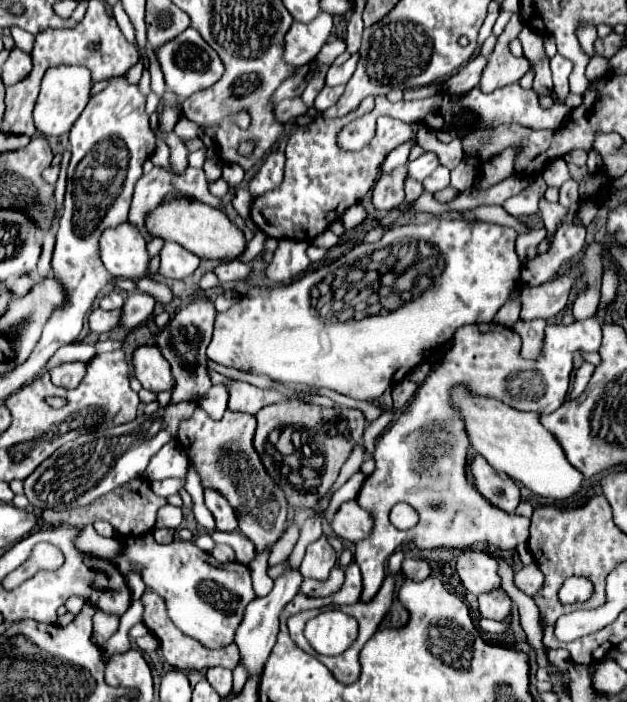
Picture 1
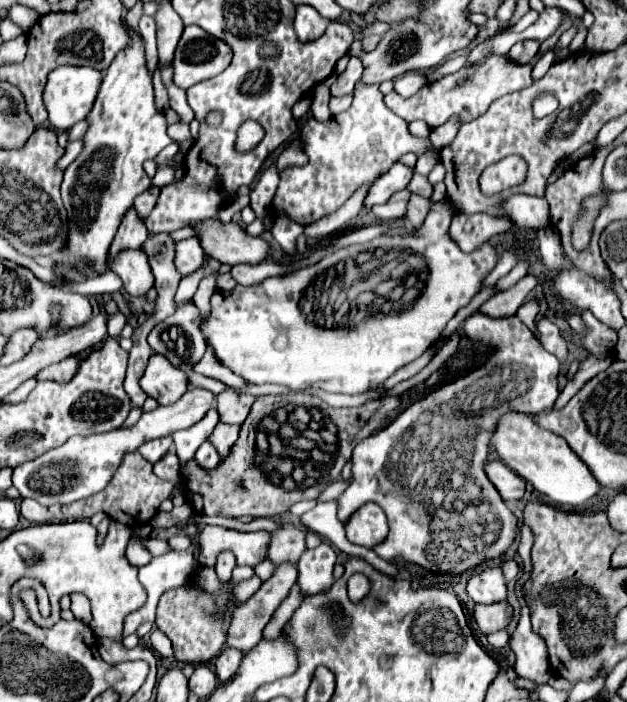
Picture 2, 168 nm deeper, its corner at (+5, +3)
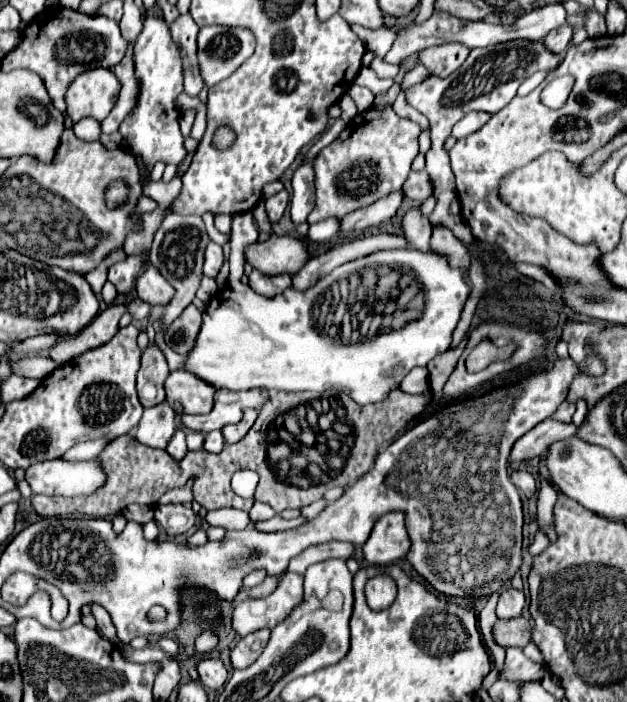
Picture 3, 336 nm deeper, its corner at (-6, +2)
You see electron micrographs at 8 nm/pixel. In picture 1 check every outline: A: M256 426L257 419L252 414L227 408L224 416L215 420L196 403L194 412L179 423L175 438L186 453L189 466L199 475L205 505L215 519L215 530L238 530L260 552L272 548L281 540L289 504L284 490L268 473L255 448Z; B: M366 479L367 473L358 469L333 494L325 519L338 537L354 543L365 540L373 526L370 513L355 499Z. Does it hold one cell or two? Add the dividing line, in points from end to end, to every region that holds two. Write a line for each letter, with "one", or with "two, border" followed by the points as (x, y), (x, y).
A: two, border (204, 490), (215, 490), (233, 509), (237, 529)
B: two, border (354, 499), (347, 499), (334, 512), (330, 523)

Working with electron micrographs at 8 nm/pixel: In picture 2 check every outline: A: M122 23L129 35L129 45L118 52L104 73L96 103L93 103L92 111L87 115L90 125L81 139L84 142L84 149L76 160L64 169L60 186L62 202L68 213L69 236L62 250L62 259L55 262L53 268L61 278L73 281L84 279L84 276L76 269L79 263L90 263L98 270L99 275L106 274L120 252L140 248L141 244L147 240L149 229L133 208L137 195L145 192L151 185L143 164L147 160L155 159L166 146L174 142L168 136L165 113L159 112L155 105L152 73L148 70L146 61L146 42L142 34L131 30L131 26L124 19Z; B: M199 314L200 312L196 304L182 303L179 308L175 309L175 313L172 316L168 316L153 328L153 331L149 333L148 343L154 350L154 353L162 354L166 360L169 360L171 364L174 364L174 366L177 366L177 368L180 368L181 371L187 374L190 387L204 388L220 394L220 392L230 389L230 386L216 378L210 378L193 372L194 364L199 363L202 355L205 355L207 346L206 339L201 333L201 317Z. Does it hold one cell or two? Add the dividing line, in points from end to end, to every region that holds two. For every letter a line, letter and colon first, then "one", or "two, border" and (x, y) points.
A: two, border (132, 206), (124, 214), (105, 252), (105, 267), (107, 269)
B: one

